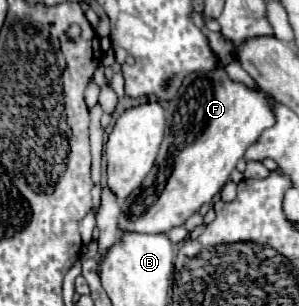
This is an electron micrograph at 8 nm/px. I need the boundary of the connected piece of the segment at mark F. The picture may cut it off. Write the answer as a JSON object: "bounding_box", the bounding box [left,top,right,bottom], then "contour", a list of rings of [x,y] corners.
{"bounding_box":[119,69,275,233],"contour":[[[223,69],[187,75],[175,99],[169,101],[165,119],[165,139],[161,143],[153,171],[147,175],[141,187],[121,203],[119,231],[123,233],[167,233],[173,227],[185,225],[185,221],[197,213],[203,203],[211,203],[211,199],[223,189],[245,149],[253,145],[267,127],[275,125],[273,99],[263,89],[249,89],[231,81]]]}

